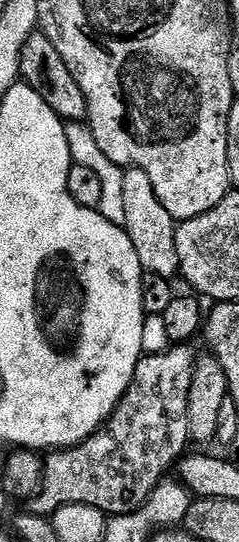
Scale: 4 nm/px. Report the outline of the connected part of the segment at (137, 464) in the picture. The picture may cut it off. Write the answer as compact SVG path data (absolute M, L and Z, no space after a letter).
M177 344L166 353L145 354L135 368L135 376L127 392L114 408L113 415L105 421L105 425L80 446L54 450L44 459L45 475L41 481L41 489L28 499L28 513L52 516L56 510L67 504L94 506L106 516L133 513L139 509L166 477L165 473L172 471L186 453L187 392L191 388L195 361L193 348L189 344Z

